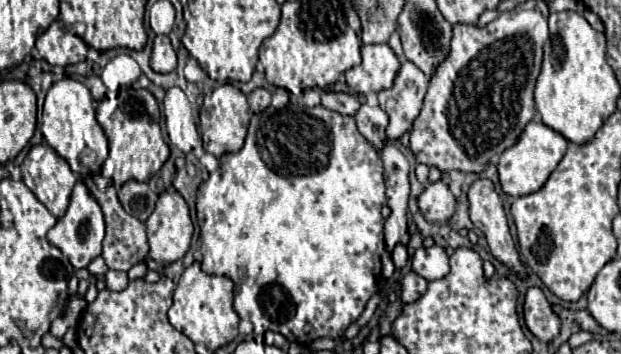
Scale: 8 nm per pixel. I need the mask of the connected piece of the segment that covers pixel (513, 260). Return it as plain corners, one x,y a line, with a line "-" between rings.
478,178
468,190
468,214
476,228
480,228
488,240
490,252
504,262
512,272
524,276
524,266
514,248
514,240
508,230
502,200
494,190
492,180

